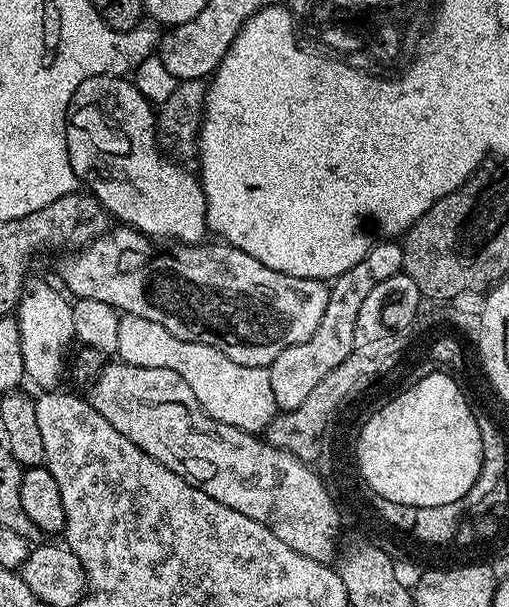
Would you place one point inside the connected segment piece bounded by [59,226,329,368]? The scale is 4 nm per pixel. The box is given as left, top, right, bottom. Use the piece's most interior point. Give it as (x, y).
(215, 294)

